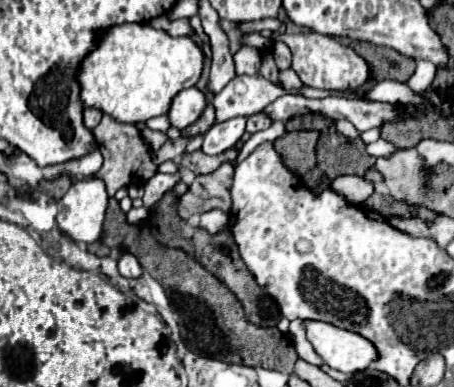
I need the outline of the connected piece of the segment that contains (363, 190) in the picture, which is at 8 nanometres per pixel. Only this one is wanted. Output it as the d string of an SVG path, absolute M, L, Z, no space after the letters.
M343 175L343 177L337 177L331 185L333 191L341 193L347 201L355 203L355 205L361 205L365 199L369 199L375 191L373 183L363 179L363 177L357 177L357 175Z

